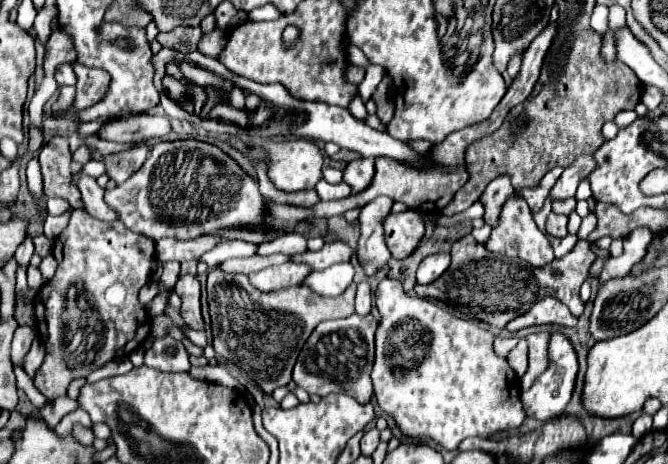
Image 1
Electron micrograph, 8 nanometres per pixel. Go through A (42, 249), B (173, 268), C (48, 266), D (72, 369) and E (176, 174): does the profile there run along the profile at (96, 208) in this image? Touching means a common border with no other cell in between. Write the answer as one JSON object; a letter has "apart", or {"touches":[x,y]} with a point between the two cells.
{"A":"apart","B":"apart","C":"apart","D":{"touches":[99,218]},"E":{"touches":[109,206]}}

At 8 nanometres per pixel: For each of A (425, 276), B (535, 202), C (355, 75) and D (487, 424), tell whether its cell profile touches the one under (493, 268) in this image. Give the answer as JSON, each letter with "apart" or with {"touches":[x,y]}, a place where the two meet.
{"A":{"touches":[440,275]},"B":"apart","C":"apart","D":{"touches":[475,321]}}

